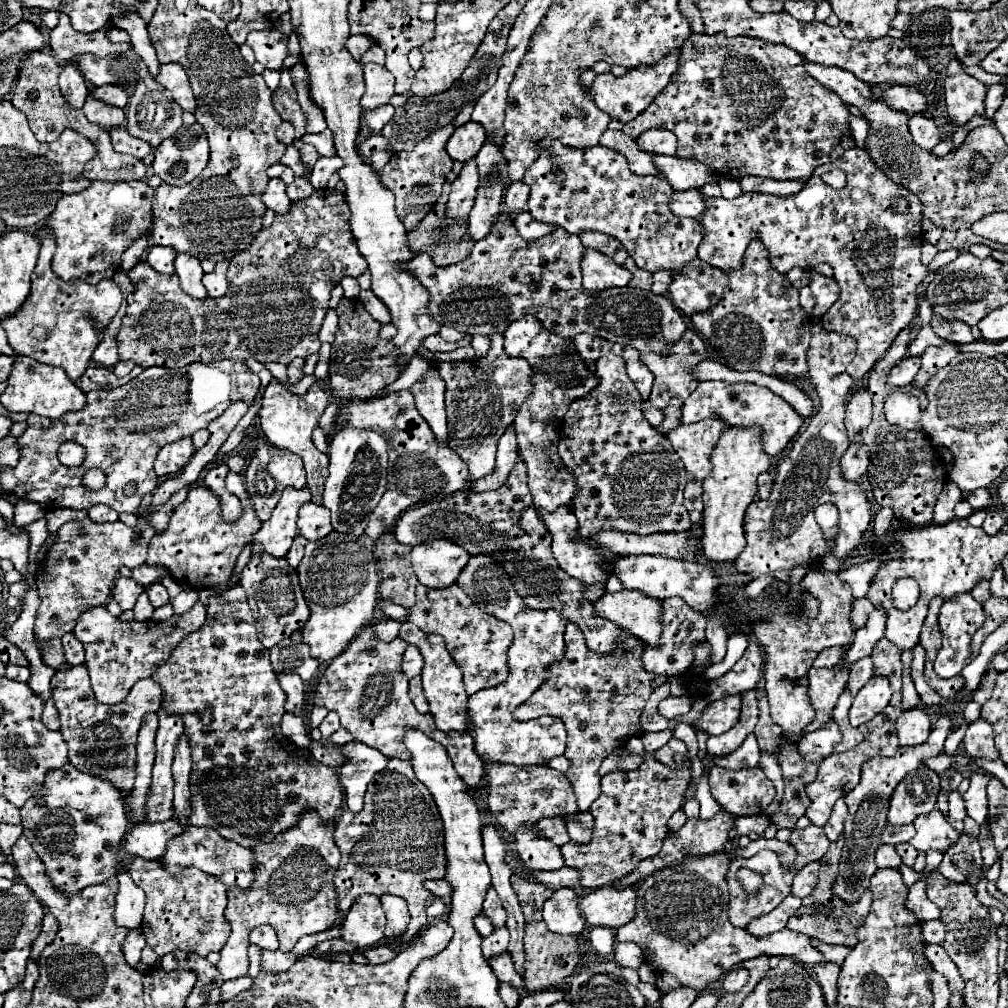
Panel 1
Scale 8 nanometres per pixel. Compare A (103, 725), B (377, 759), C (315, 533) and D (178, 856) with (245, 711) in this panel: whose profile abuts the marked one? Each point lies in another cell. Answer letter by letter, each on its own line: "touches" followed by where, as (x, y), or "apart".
A: touches (161, 689)
B: touches (342, 785)
C: apart
D: touches (221, 835)

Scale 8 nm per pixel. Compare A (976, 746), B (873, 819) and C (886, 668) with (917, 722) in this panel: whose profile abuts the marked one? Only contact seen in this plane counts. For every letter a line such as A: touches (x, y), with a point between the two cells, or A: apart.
A: apart
B: touches (921, 743)
C: apart

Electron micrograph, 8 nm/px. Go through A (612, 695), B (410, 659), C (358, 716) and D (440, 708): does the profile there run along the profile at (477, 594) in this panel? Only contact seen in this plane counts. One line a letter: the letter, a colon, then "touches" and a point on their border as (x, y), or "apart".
A: touches (540, 685)
B: apart
C: touches (473, 746)
D: touches (466, 714)

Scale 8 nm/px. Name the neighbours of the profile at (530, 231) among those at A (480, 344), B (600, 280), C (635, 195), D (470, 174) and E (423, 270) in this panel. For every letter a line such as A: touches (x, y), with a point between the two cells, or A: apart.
A: apart
B: apart
C: touches (539, 221)
D: apart
E: touches (521, 235)

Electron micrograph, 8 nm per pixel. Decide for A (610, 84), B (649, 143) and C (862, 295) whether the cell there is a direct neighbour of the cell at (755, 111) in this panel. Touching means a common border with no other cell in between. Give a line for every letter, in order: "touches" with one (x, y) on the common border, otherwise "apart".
A: touches (661, 91)
B: touches (664, 129)
C: touches (830, 161)

